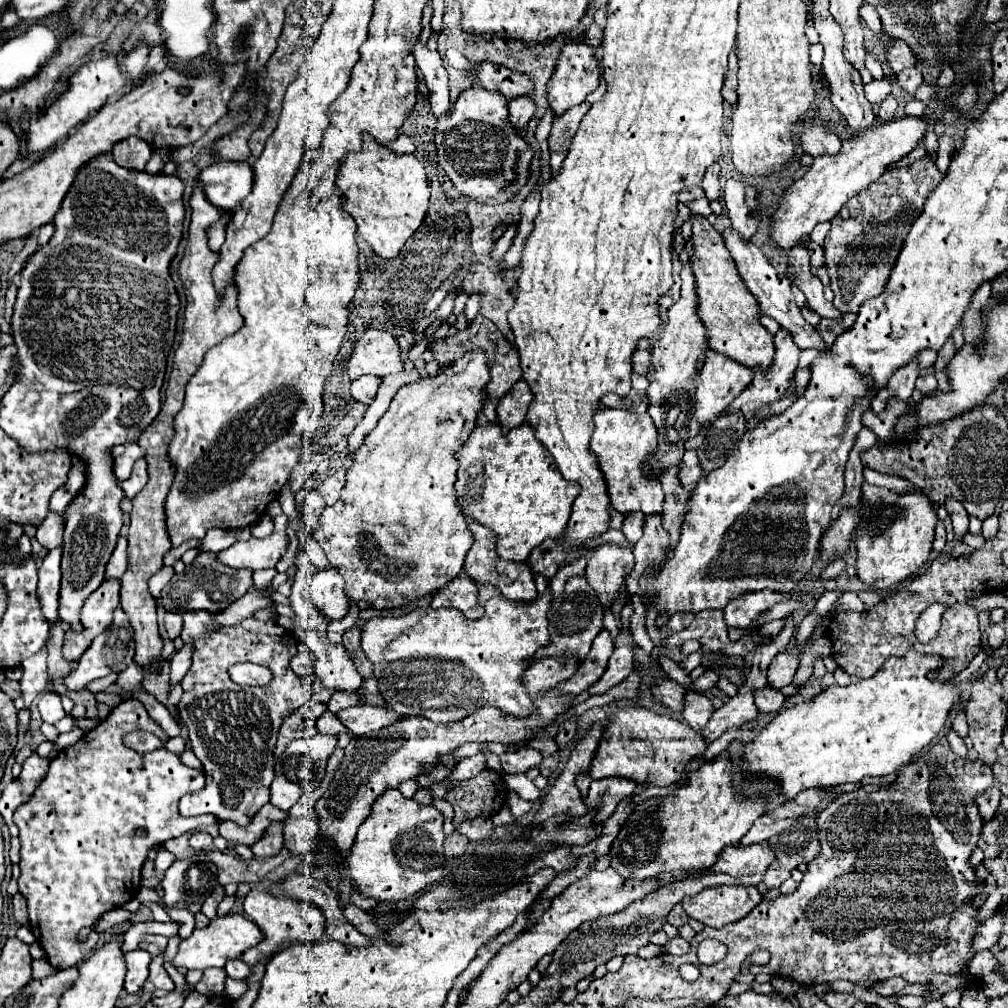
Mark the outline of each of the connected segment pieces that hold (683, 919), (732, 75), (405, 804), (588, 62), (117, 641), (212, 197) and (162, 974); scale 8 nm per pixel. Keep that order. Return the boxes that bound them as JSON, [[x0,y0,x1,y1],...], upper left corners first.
[[667,904,689,928],[723,52,737,104],[349,788,443,902],[547,40,599,114],[65,608,135,690],[197,162,253,208],[143,956,175,992]]

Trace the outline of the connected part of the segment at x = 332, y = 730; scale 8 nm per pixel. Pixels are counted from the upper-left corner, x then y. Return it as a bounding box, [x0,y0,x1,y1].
[319,712,351,734]

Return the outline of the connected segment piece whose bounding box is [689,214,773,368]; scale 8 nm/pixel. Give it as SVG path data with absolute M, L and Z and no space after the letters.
M691 214L693 224L693 250L689 254L693 276L695 276L695 294L697 294L697 314L707 328L707 344L711 350L731 356L733 360L749 366L761 368L769 366L773 358L773 334L769 334L759 318L761 310L753 294L745 288L737 266L723 244L721 234L707 222L703 216Z

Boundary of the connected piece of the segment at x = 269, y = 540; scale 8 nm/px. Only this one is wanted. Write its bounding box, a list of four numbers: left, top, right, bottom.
[219,514,289,570]

